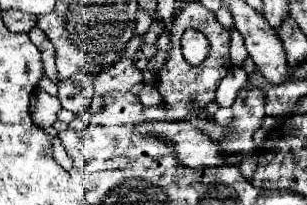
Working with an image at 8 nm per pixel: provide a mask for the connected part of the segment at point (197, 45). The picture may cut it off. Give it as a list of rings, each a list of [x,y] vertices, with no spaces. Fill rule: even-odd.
[[[188,28],[182,36],[182,56],[184,56],[184,60],[192,66],[198,66],[198,64],[204,62],[208,52],[210,52],[210,44],[208,44],[206,36],[198,30]]]

